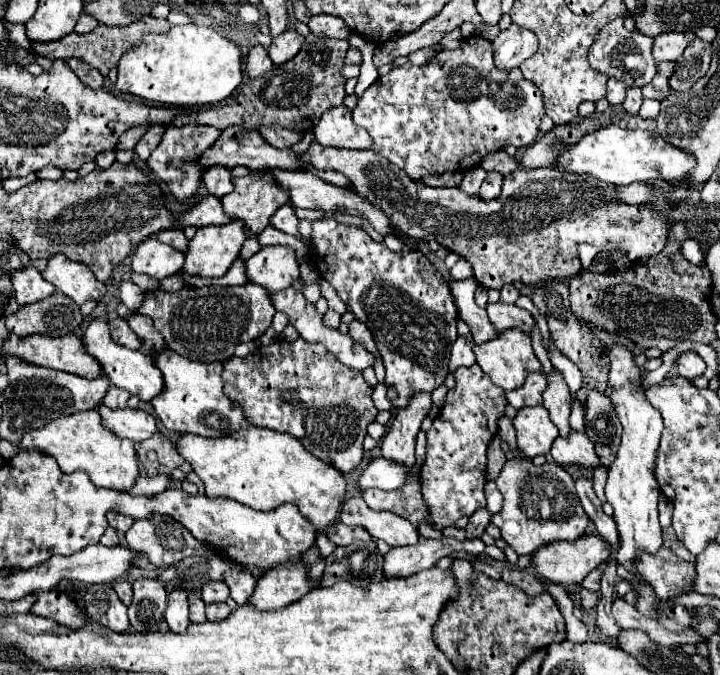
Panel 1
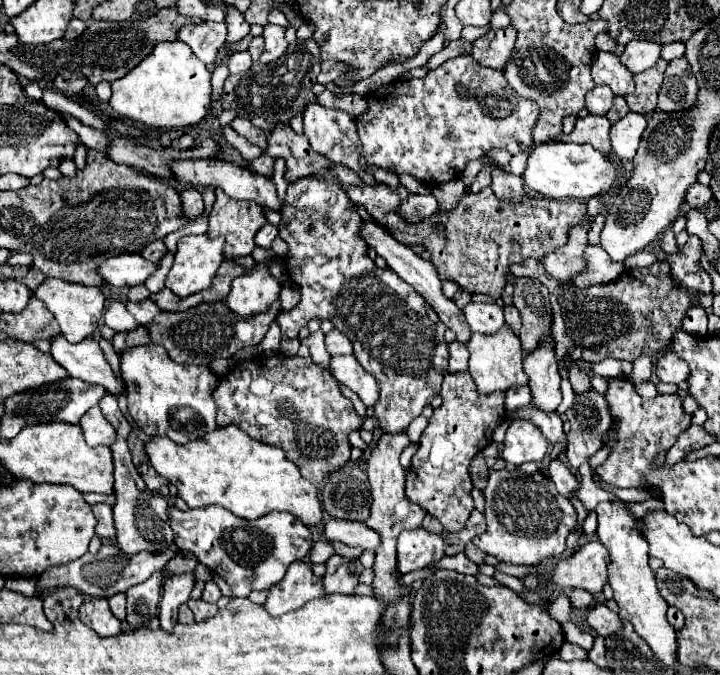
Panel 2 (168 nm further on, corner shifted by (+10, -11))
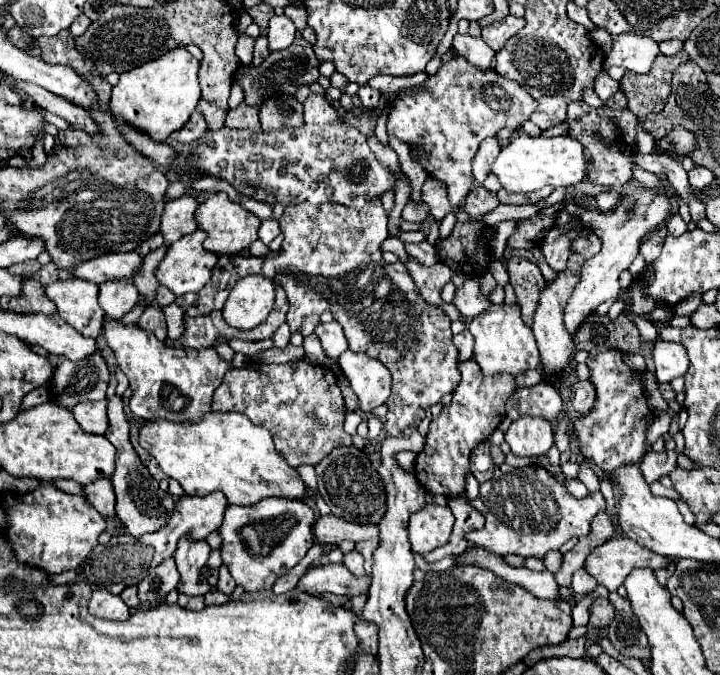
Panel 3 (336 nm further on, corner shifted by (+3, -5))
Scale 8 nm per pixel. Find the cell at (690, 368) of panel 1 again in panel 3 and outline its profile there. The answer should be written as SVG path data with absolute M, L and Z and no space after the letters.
M655 340L651 356L653 356L655 376L657 376L659 384L671 382L673 378L683 376L689 368L687 350L681 344L675 344L675 342Z

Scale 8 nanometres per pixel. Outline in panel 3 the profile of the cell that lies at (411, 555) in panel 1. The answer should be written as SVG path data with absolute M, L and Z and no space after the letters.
M425 504L419 512L411 516L409 522L409 538L415 554L431 552L439 546L445 546L451 528L453 528L453 514L449 506L437 506L437 504Z

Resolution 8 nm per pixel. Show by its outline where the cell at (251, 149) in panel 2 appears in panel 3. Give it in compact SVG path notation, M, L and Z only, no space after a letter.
M201 98L201 100L199 100L197 108L199 108L199 110L201 110L201 114L207 118L209 128L219 128L219 126L223 126L223 116L225 116L225 110L217 108L215 104L207 102L205 98Z

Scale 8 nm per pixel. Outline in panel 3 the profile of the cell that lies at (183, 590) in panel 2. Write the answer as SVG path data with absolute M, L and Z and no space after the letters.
M189 534L179 538L177 552L173 554L177 562L177 570L181 574L181 582L177 586L179 592L187 596L203 596L211 590L211 586L201 578L203 568L209 560L211 546L207 540L191 540Z

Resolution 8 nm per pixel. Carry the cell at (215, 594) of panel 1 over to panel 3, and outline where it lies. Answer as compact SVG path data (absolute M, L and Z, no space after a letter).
M223 564L221 568L219 568L219 584L217 584L217 588L221 590L221 592L225 592L225 594L231 594L233 590L235 590L235 580L233 580L233 576L229 574L229 570L227 570L227 564Z

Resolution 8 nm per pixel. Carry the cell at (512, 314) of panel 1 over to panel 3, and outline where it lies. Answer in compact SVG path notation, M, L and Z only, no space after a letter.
M477 276L467 278L465 284L455 290L453 304L457 306L457 310L461 312L463 318L475 318L475 316L479 316L483 310L487 310L487 308L491 306L491 304L485 300L485 296L481 294L479 278L477 278Z

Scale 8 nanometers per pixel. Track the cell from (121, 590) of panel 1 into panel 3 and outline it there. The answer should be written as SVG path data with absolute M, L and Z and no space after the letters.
M129 586L129 588L125 588L123 592L121 592L121 596L123 596L123 600L125 600L125 604L131 608L131 610L137 610L139 608L139 598L137 598L137 586Z

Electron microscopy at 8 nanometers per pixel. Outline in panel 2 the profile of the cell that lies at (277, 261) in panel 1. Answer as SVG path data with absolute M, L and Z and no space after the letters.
M256 264L250 272L232 280L226 304L240 316L254 316L278 300L280 290L280 282L270 274L268 266Z

